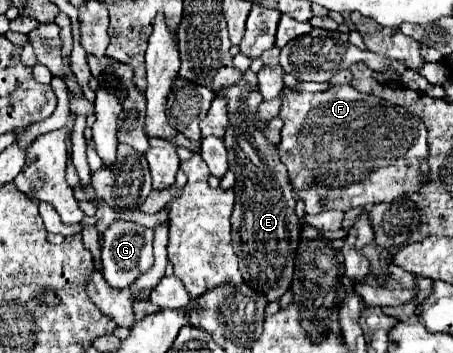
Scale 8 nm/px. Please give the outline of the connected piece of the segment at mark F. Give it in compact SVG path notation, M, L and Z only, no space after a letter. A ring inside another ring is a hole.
M350 84L330 86L328 90L322 90L322 92L304 92L304 90L284 88L282 98L284 100L282 100L282 108L280 108L280 118L284 120L284 128L282 128L282 142L280 142L280 160L286 164L288 176L294 184L294 188L298 190L300 198L304 198L308 214L316 214L316 212L330 210L330 208L344 212L344 210L350 210L356 206L372 206L378 202L392 202L404 194L418 192L428 182L428 160L426 160L428 158L428 128L422 120L400 120L400 114L396 114L396 110L400 110L400 108L394 108L394 114L390 114L392 112L390 102L386 102L378 96L372 96L372 94L362 94L356 88L352 88Z

